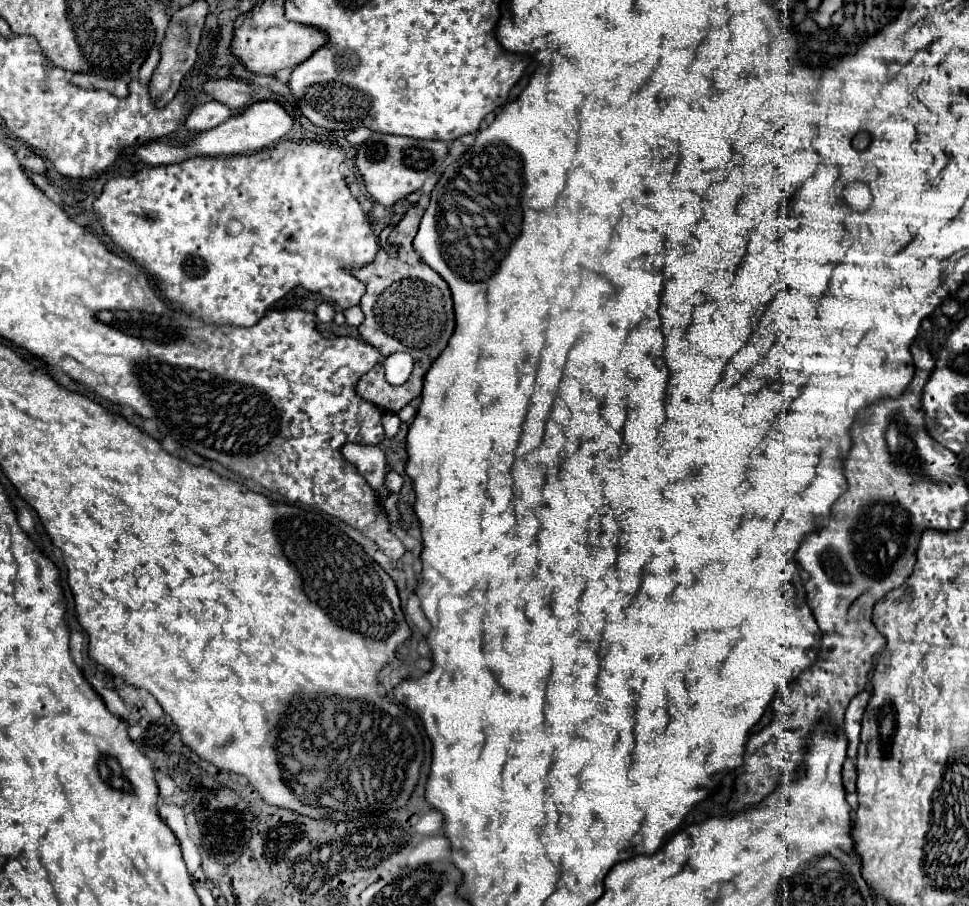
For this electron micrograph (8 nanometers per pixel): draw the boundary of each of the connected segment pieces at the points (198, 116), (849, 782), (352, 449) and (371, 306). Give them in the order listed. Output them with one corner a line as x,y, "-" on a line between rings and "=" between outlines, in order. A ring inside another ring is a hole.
212,100
212,102
206,102
206,104
194,106
192,112
186,116
184,126
186,126
188,132
198,134
198,132
216,128
218,124
222,124
222,122
228,120
230,116
232,116
232,110
230,110
228,106
=
852,758
844,762
844,786
846,786
846,792
856,792
856,766
=
346,444
342,452
344,458
352,462
358,468
358,472
366,478
376,498
384,502
390,496
390,490
384,486
384,478
386,478
384,452
378,446
362,446
362,444
=
412,206
390,232
388,244
396,244
400,248
398,258
390,258
386,250
378,250
372,264
354,270
354,274
366,284
366,294
360,300
364,322
358,326
362,338
368,344
374,344
384,356
392,352
408,352
414,358
414,370
402,386
388,384
382,366
372,368
360,378
356,392
384,412
400,412
406,404
418,402
428,368
442,354
456,328
452,294
446,280
440,278
412,246
422,214
422,206

